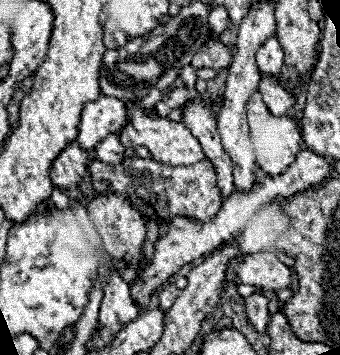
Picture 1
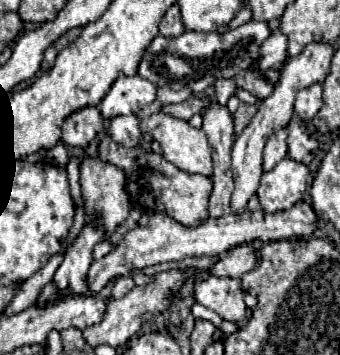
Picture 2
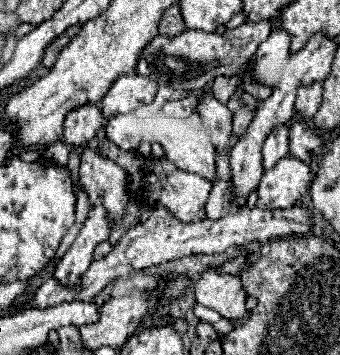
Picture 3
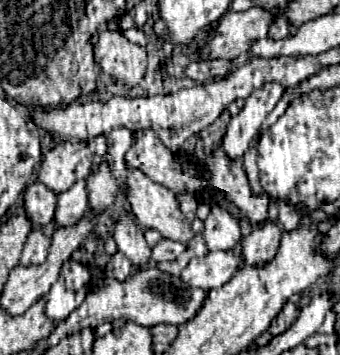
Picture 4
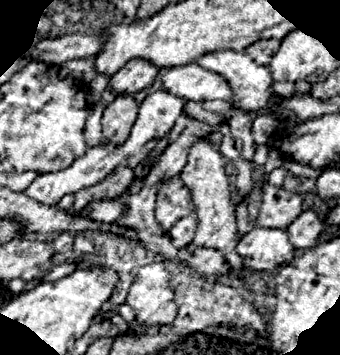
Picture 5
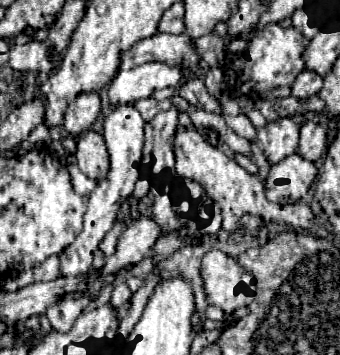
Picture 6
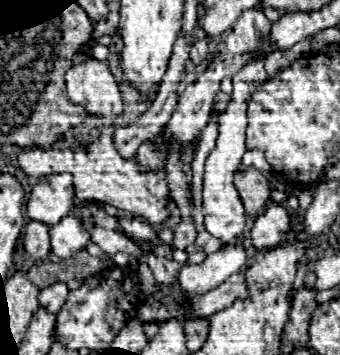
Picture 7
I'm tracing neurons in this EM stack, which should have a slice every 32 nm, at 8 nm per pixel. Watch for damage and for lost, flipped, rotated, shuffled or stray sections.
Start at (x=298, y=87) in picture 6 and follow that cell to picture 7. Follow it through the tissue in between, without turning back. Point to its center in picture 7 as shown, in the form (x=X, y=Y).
(x=50, y=298)

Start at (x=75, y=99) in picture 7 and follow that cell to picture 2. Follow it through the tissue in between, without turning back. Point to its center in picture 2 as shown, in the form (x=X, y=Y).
(x=225, y=296)

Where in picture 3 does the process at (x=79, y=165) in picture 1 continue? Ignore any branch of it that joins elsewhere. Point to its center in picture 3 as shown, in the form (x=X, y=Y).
(x=81, y=125)

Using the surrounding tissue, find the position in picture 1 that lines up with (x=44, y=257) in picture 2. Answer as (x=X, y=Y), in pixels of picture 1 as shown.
(x=83, y=298)

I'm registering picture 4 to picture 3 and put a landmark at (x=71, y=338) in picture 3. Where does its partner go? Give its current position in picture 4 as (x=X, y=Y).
(x=274, y=23)

